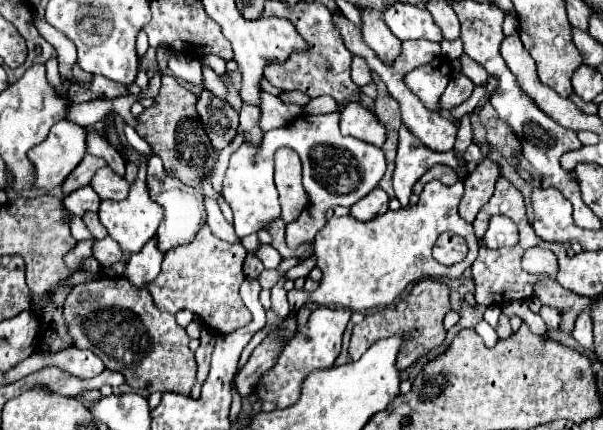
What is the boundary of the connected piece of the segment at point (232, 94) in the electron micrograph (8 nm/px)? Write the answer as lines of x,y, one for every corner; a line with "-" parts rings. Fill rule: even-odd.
222,75
222,83
224,83
224,87
226,87
226,101
228,101
236,111
240,111
242,99
238,99
238,89
232,85
232,81
230,81
226,75

